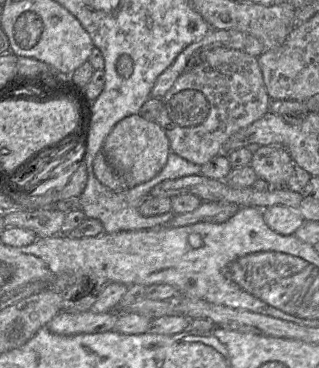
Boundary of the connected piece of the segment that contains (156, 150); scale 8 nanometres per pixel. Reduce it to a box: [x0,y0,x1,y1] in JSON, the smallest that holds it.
[102,115,171,188]

